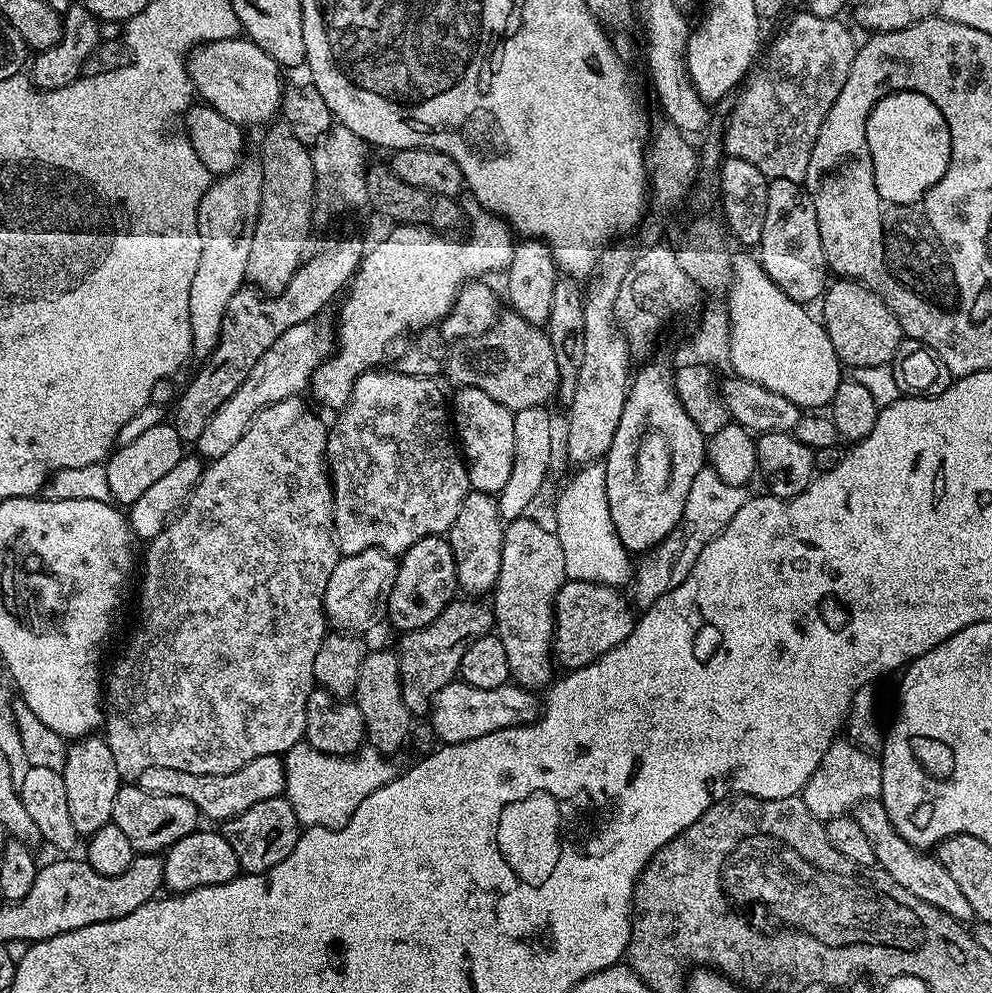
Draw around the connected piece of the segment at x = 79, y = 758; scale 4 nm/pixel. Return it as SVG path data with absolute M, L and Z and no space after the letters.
M93 734L73 739L67 745L67 750L62 773L66 782L66 803L74 822L74 830L81 837L87 838L102 830L102 826L112 823L114 798L122 781L114 762L114 754L110 754L110 746L103 735Z

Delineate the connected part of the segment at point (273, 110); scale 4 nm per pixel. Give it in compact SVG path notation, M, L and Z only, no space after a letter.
M212 40L209 44L196 45L186 59L195 95L203 103L211 104L218 114L222 114L222 118L230 118L230 122L241 126L264 126L281 111L286 91L286 84L280 81L282 69L253 40Z

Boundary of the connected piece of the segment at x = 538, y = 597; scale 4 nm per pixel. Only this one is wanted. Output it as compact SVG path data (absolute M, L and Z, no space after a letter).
M521 518L507 521L502 542L502 562L498 570L496 586L491 593L490 609L495 617L494 634L502 638L506 658L510 658L511 679L521 688L544 690L553 683L554 633L556 631L556 595L566 579L566 558L555 531L543 528L536 520Z

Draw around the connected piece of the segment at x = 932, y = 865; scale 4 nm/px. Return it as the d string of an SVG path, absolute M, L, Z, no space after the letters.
M883 800L861 801L856 804L854 815L858 826L862 826L862 831L866 833L866 838L870 838L870 846L874 846L876 864L883 868L886 874L890 874L890 878L894 878L894 882L898 882L898 886L910 890L910 894L922 898L922 902L930 902L930 906L950 914L963 924L969 923L973 919L974 913L970 902L964 900L962 890L958 890L958 882L954 882L954 878L950 878L946 866L942 866L942 862L937 860L935 855L903 840L898 834L894 822L890 822L890 814L886 814Z

